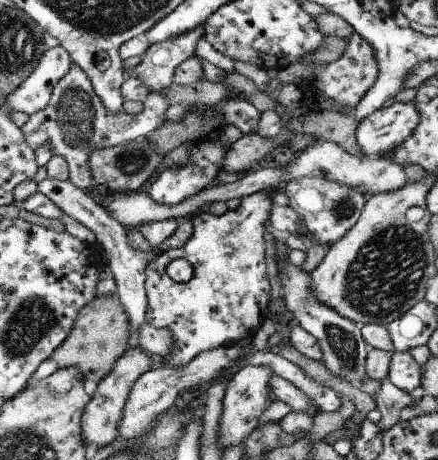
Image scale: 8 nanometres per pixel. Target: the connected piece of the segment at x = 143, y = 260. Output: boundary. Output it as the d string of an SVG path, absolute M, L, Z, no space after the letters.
M45 178L36 184L37 192L40 195L45 195L63 214L85 226L91 233L95 234L95 241L101 247L104 261L110 270L116 292L122 311L124 312L126 323L128 326L128 347L138 345L135 337L138 328L144 323L144 312L146 309L146 294L144 291L144 270L147 263L153 260L159 249L155 251L143 252L133 249L126 239L126 231L115 218L109 216L109 213L100 206L99 203L94 203L89 195L80 191L76 186L73 186L68 180L60 181L50 178Z

